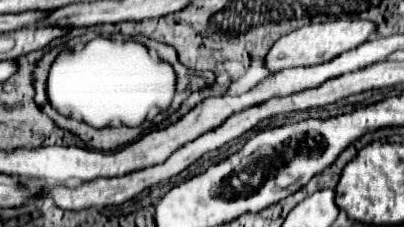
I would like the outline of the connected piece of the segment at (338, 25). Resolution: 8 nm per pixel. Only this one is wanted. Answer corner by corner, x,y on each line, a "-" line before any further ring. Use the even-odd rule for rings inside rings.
335,20
325,24
311,24
303,26
299,30
289,32
287,36
281,36
265,56
265,66
269,72
279,72
285,68
297,68
297,66
315,66
325,64
327,60
333,60
339,56
339,52
347,52
351,48
357,48
363,44
371,34
375,34
375,24
369,20

